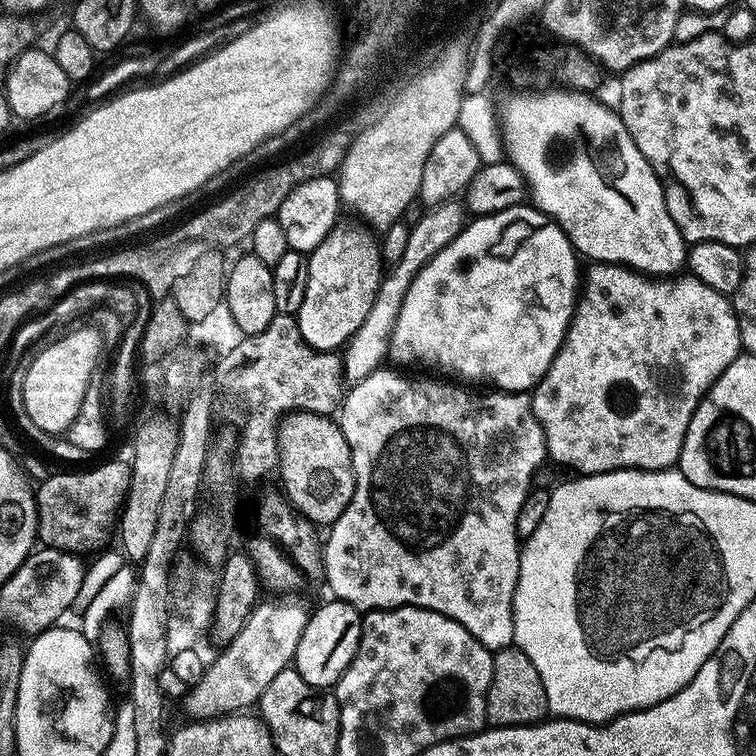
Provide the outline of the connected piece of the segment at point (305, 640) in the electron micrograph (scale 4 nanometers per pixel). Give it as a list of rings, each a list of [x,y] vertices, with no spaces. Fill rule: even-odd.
[[[328,598],[317,612],[313,611],[306,622],[306,630],[298,638],[298,650],[294,667],[310,686],[321,690],[331,689],[342,678],[350,666],[360,641],[362,613],[360,609],[350,606],[345,600]]]

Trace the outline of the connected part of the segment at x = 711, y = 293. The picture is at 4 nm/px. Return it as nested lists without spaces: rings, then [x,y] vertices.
[[[596,262],[591,265],[592,269],[587,269],[586,279],[582,284],[582,295],[579,297],[576,314],[572,318],[572,324],[568,327],[568,333],[564,336],[564,345],[558,350],[558,354],[554,358],[554,362],[550,362],[550,370],[546,370],[546,374],[536,384],[535,388],[531,389],[532,397],[532,413],[538,418],[538,422],[544,431],[544,441],[548,447],[548,456],[556,464],[565,464],[568,468],[573,468],[573,473],[593,476],[599,472],[617,472],[619,468],[638,468],[641,472],[663,472],[671,469],[673,465],[680,459],[680,451],[684,445],[686,438],[686,430],[690,426],[690,418],[694,418],[694,410],[698,410],[698,406],[702,402],[702,398],[714,386],[714,382],[726,370],[726,366],[730,366],[730,362],[734,362],[734,358],[741,355],[742,345],[740,342],[740,322],[735,312],[732,311],[731,299],[725,293],[718,290],[710,290],[710,286],[706,286],[697,280],[691,274],[682,274],[677,278],[649,278],[647,275],[641,274],[631,268],[626,268],[622,264],[606,264]]]

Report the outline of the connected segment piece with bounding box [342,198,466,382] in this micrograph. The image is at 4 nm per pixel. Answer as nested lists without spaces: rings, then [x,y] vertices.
[[[453,198],[441,203],[433,203],[425,211],[424,217],[416,225],[409,227],[406,250],[402,258],[383,273],[380,289],[374,298],[374,306],[370,306],[370,314],[366,314],[366,322],[358,326],[358,330],[349,338],[343,349],[342,369],[345,381],[355,382],[366,378],[389,359],[388,347],[392,345],[394,326],[398,322],[402,302],[406,298],[406,290],[410,290],[410,282],[414,282],[417,274],[452,242],[465,223],[465,205],[459,199]]]

